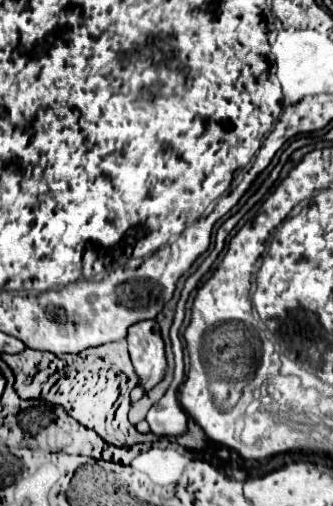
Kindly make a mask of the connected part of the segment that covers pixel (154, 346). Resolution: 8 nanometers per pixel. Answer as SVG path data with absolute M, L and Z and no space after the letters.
M147 319L131 325L127 341L139 381L145 385L145 391L149 391L155 383L161 381L167 367L159 323L155 319Z

